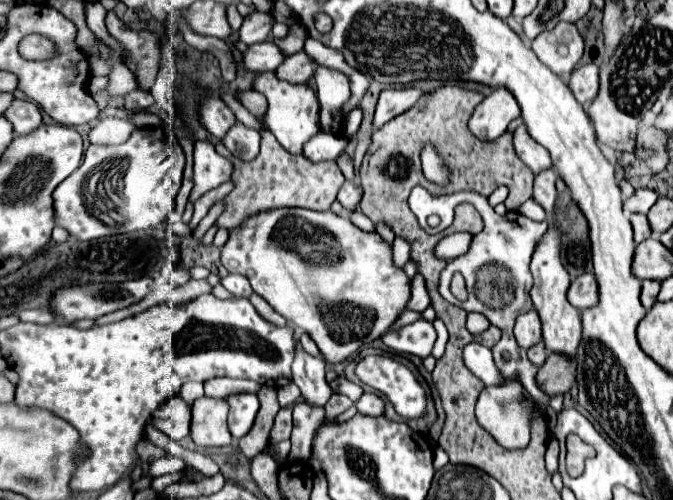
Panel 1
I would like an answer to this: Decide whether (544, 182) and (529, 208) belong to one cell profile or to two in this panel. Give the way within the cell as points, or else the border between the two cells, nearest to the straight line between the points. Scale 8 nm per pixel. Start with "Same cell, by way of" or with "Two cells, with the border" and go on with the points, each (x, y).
Two cells, with the border (532, 198), (548, 213), (549, 219)

